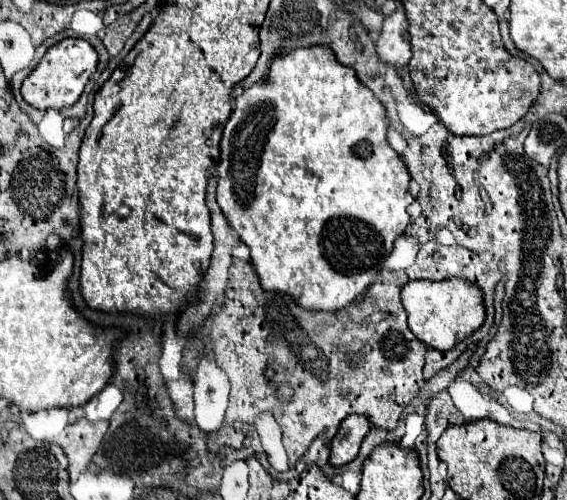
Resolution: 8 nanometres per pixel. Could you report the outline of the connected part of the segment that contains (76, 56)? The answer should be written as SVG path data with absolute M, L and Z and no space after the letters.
M64 39L56 45L52 45L42 61L36 65L36 69L24 79L22 83L22 97L26 103L30 103L34 109L56 109L62 111L66 107L72 107L88 81L88 77L96 71L98 55L84 39Z

